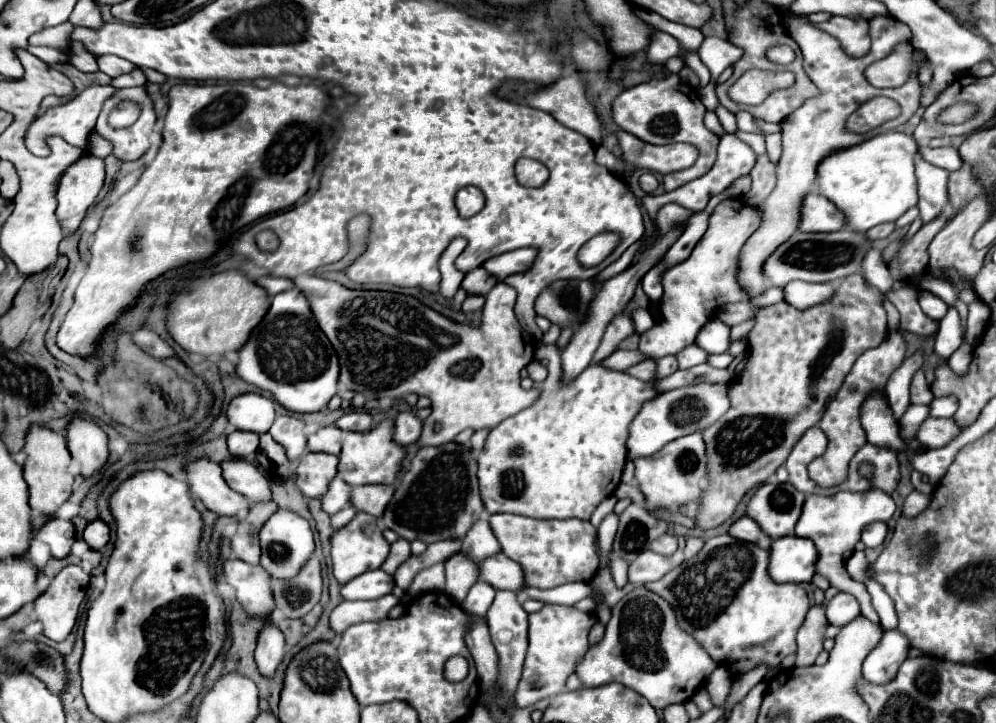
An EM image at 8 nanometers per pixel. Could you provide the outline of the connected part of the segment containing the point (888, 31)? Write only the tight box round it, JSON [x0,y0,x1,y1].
[736,15,922,301]

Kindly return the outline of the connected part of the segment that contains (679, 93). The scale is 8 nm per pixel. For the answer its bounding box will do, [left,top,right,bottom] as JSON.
[612,75,720,191]

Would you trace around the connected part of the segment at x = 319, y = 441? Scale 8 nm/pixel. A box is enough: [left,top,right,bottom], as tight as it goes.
[308,425,344,455]

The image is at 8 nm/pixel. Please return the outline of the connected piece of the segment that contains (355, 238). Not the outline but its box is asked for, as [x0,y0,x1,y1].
[334,215,370,271]

